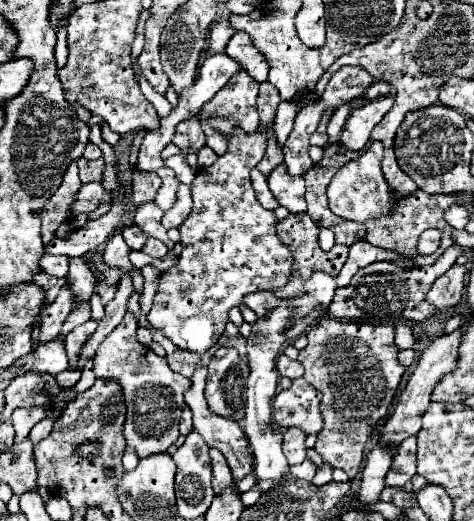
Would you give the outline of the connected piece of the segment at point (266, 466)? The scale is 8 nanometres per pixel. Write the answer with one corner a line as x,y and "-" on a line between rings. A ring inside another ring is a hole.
313,273
311,279
305,283
305,295
303,297
293,297
285,299
277,309
273,309
265,319
257,319
251,331
251,337
247,341
247,355
249,355
249,369
251,375
247,379
247,401
245,401
245,435
249,439
255,465
253,473
257,479
269,479
275,483
283,483
289,473
287,459
281,451
281,431
273,427
273,417
271,417
271,401
277,393
277,383
279,383
279,373
277,373
277,357
281,353
281,347
285,345
285,335
283,329
289,327
295,319
301,319
305,313
311,313
317,305
329,305
333,301
335,293
335,277
327,273

